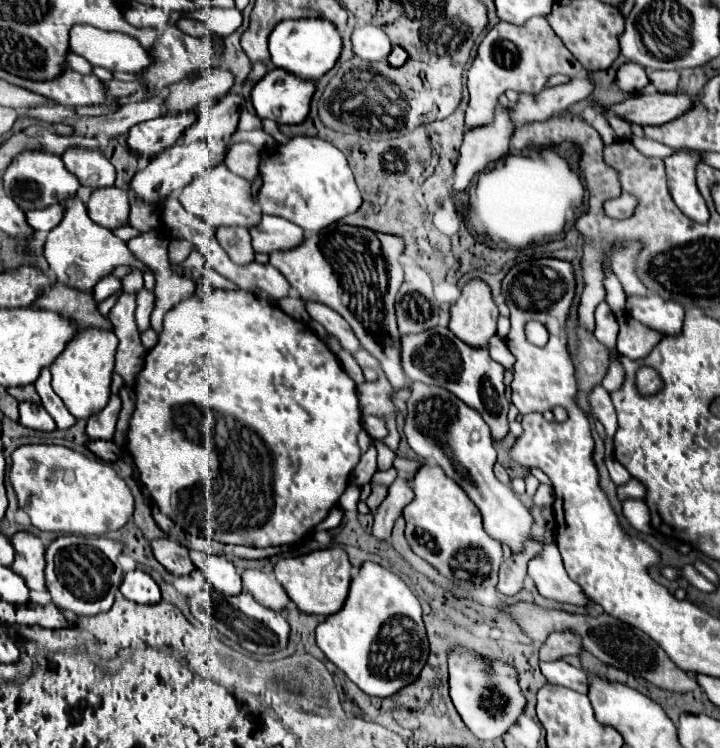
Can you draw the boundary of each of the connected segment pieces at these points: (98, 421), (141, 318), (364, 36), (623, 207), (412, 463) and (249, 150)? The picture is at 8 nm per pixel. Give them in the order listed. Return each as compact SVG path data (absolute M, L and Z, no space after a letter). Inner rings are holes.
M112 394L111 404L107 404L107 408L103 408L99 416L93 416L87 422L89 438L91 440L113 440L119 410L121 410L121 398L117 394Z
M143 288L139 294L137 294L137 312L135 312L135 318L137 318L137 326L141 332L145 332L151 324L149 324L149 318L151 318L151 312L155 308L155 294L153 290L147 290Z
M375 24L357 26L353 32L353 50L363 60L369 60L369 62L385 60L391 48L393 46L389 42L389 36L383 32L383 28Z
M621 194L619 198L613 198L613 200L607 200L605 204L605 214L609 218L615 218L615 220L623 220L623 218L629 218L637 208L637 198L633 194Z
M395 458L395 468L401 474L413 474L415 468L419 468L421 462L419 460L409 460L409 458Z
M245 142L233 144L225 158L225 164L227 168L231 168L233 174L247 178L247 182L253 182L259 170L259 150Z

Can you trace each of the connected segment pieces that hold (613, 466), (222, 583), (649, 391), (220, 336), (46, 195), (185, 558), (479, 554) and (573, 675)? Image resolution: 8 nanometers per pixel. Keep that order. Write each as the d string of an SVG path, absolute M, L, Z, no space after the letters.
M609 456L609 458L605 460L605 464L607 464L607 470L609 470L611 480L615 482L615 486L625 484L625 482L631 478L631 476L627 476L627 470L625 470L619 462L615 462L615 458L613 458L613 456Z
M203 556L203 560L199 560L197 566L203 570L203 574L207 576L207 580L211 584L213 582L219 584L219 586L215 586L217 592L223 592L223 594L239 594L241 592L241 576L239 576L235 564L229 562L227 558Z
M642 366L636 373L636 386L642 395L654 395L663 387L663 382L655 369Z
M201 288L181 304L177 304L163 324L159 342L149 350L145 366L137 380L137 408L131 416L127 430L127 448L139 468L141 482L151 492L157 508L169 516L187 534L205 536L223 544L243 544L255 548L283 546L301 540L315 524L319 524L329 510L339 502L339 496L349 484L349 476L361 458L357 434L361 432L361 410L355 382L347 376L337 356L307 328L307 324L293 320L277 306L255 300L247 290L215 290L213 294Z
M23 152L19 158L15 158L13 164L3 172L3 186L5 194L11 196L25 212L43 210L51 204L63 202L75 196L81 188L79 180L75 180L75 176L71 176L71 172L63 168L63 160L47 152Z
M151 540L155 558L173 574L173 576L189 576L195 570L195 564L189 558L189 550L173 540Z
M423 464L417 474L407 480L407 486L415 494L403 508L403 518L407 522L405 538L411 550L463 590L495 586L503 560L501 544L495 544L495 540L483 532L479 510L459 484L447 478L439 466Z
M565 660L541 662L541 668L543 668L543 674L549 682L555 682L559 686L567 686L567 688L581 692L581 694L589 692L589 676L581 668L575 668L575 666L567 664Z

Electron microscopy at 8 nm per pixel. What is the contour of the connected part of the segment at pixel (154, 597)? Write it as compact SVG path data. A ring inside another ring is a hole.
M133 570L133 572L127 572L123 576L123 582L121 582L121 594L131 600L131 602L137 602L137 604L157 604L161 602L161 592L159 592L159 586L155 584L155 580L141 572L141 570Z

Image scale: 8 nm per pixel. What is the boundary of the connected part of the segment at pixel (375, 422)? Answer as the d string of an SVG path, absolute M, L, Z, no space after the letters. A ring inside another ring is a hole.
M363 416L363 430L375 440L383 440L387 436L387 428L377 416Z

